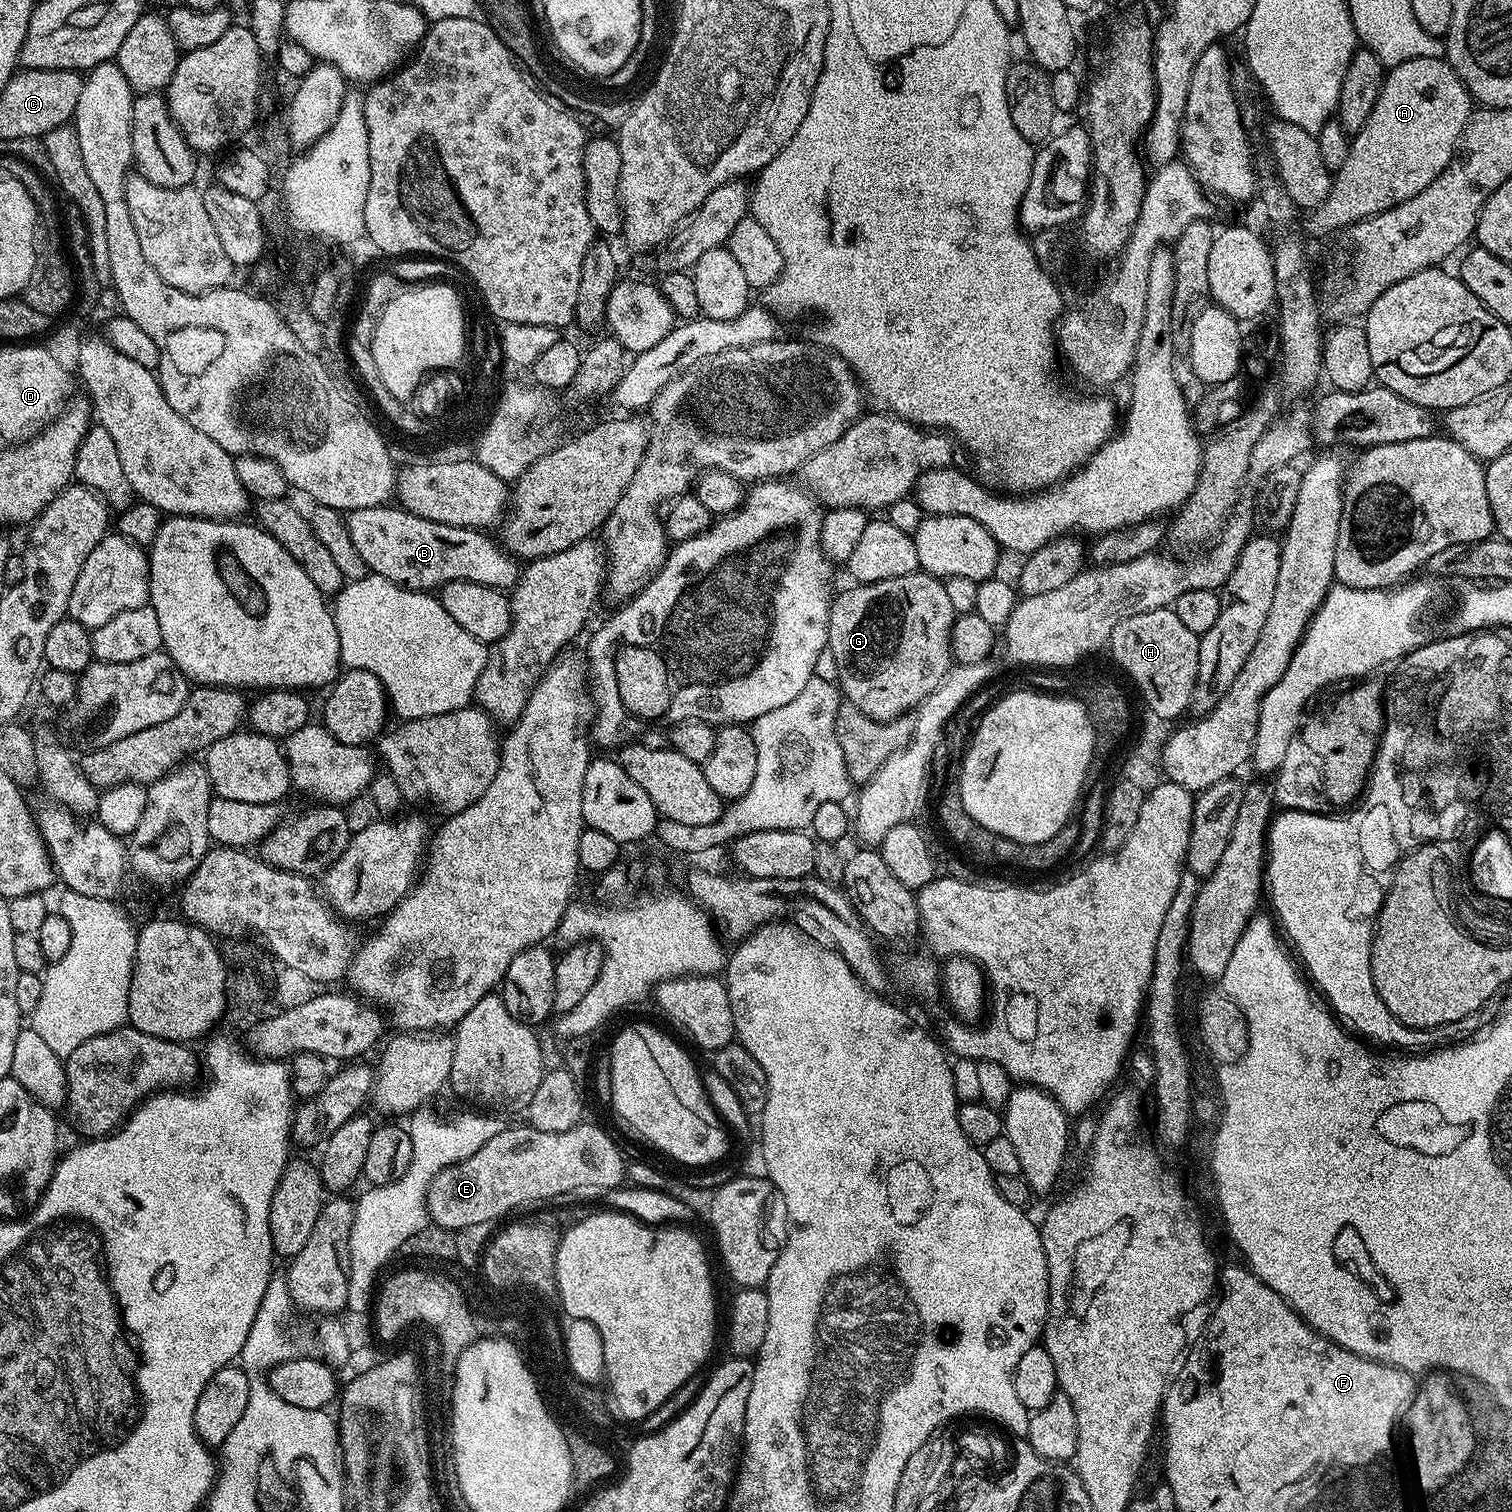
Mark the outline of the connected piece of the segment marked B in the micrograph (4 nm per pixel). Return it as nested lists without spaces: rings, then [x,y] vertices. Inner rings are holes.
[[[379,504],[347,513],[346,523],[350,540],[354,542],[358,554],[362,554],[362,562],[366,562],[369,573],[417,590],[436,590],[455,580],[478,582],[482,586],[501,590],[515,588],[522,571],[521,565],[517,557],[505,552],[493,537],[492,541],[483,531],[474,528],[459,528],[442,522],[430,522],[418,514],[406,511],[403,506],[392,507],[388,504]]]

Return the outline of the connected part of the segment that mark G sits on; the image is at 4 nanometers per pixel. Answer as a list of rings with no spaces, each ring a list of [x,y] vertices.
[[[923,570],[902,574],[902,578],[886,578],[873,584],[856,584],[845,592],[835,593],[828,615],[828,646],[836,663],[835,683],[843,699],[871,720],[897,720],[911,713],[930,694],[942,674],[954,664],[952,658],[952,623],[958,613],[950,606],[944,580]]]

